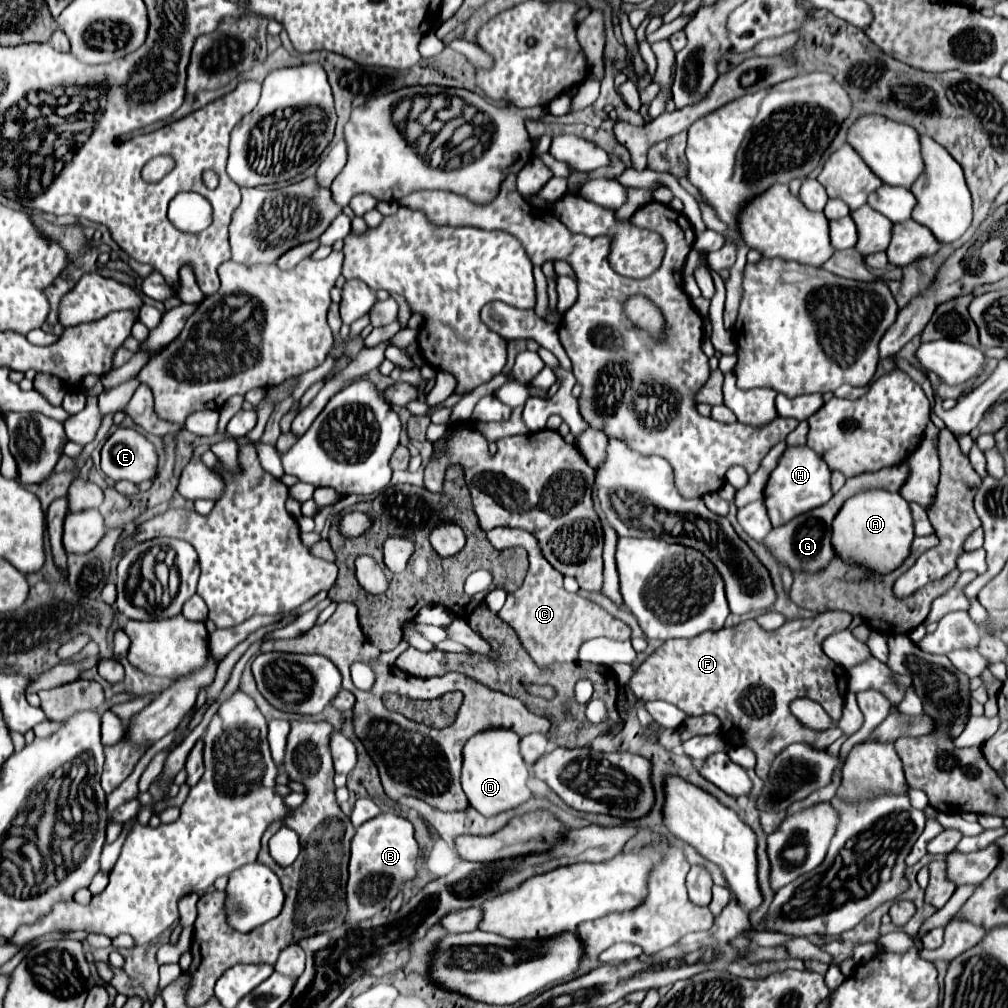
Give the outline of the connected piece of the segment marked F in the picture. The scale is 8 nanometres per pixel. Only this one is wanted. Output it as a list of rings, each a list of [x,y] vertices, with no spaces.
[[[827,611],[811,619],[789,621],[775,631],[763,631],[755,619],[749,619],[735,627],[699,633],[691,639],[671,639],[639,665],[629,680],[629,687],[637,701],[669,701],[689,715],[717,715],[729,745],[749,745],[755,751],[755,771],[765,781],[771,761],[787,745],[805,743],[817,751],[825,751],[843,735],[839,727],[825,731],[803,727],[789,711],[789,703],[797,697],[807,697],[821,703],[833,721],[841,719],[847,673],[823,653],[821,643],[831,633],[849,625],[849,613]]]

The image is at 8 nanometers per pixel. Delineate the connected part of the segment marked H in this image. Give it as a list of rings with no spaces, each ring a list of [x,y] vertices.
[[[795,445],[787,447],[783,455],[779,457],[777,467],[773,469],[767,487],[765,487],[765,505],[769,511],[769,519],[773,527],[783,525],[785,521],[793,519],[795,515],[801,515],[805,511],[811,511],[823,503],[827,503],[833,497],[831,489],[831,469],[827,463],[807,445]]]

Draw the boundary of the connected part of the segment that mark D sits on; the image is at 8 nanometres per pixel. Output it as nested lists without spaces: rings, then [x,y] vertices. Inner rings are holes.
[[[489,729],[471,737],[463,749],[461,785],[469,803],[485,817],[517,809],[533,797],[531,789],[527,787],[531,771],[519,753],[519,741],[519,735],[511,729]]]

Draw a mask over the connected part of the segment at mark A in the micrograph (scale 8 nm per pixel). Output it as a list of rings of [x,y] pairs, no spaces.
[[[885,489],[859,491],[849,497],[833,519],[833,547],[835,553],[847,557],[851,563],[867,565],[877,573],[889,573],[897,569],[909,555],[913,541],[913,519],[909,503],[899,495]]]

